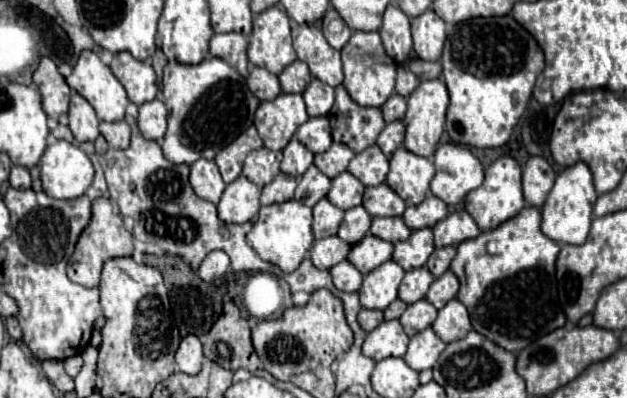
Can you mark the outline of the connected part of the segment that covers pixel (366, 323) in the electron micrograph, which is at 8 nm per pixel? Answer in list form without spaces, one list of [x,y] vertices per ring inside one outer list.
[[[361,309],[359,317],[357,317],[359,325],[363,331],[371,331],[375,329],[381,321],[383,321],[383,311],[369,311],[369,309]]]

